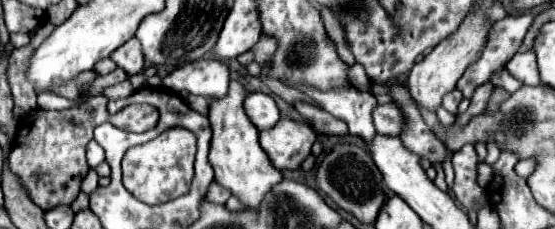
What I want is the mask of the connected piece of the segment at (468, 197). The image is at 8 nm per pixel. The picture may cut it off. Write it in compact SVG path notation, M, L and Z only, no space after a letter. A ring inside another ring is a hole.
M465 145L465 149L459 149L453 153L453 169L455 169L455 183L453 183L453 193L457 201L465 207L471 209L477 205L477 209L489 205L485 191L477 185L477 153L473 145Z

